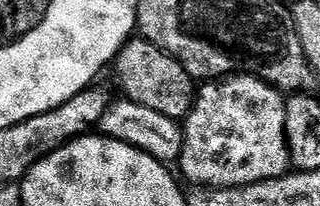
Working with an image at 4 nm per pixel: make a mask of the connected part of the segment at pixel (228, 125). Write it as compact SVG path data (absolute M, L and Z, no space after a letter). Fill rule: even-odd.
M236 73L204 82L198 88L190 113L181 123L183 148L177 167L183 170L182 178L200 187L244 187L266 179L280 179L288 174L291 158L285 133L286 108L284 92L269 86L264 79L258 79L255 75Z

